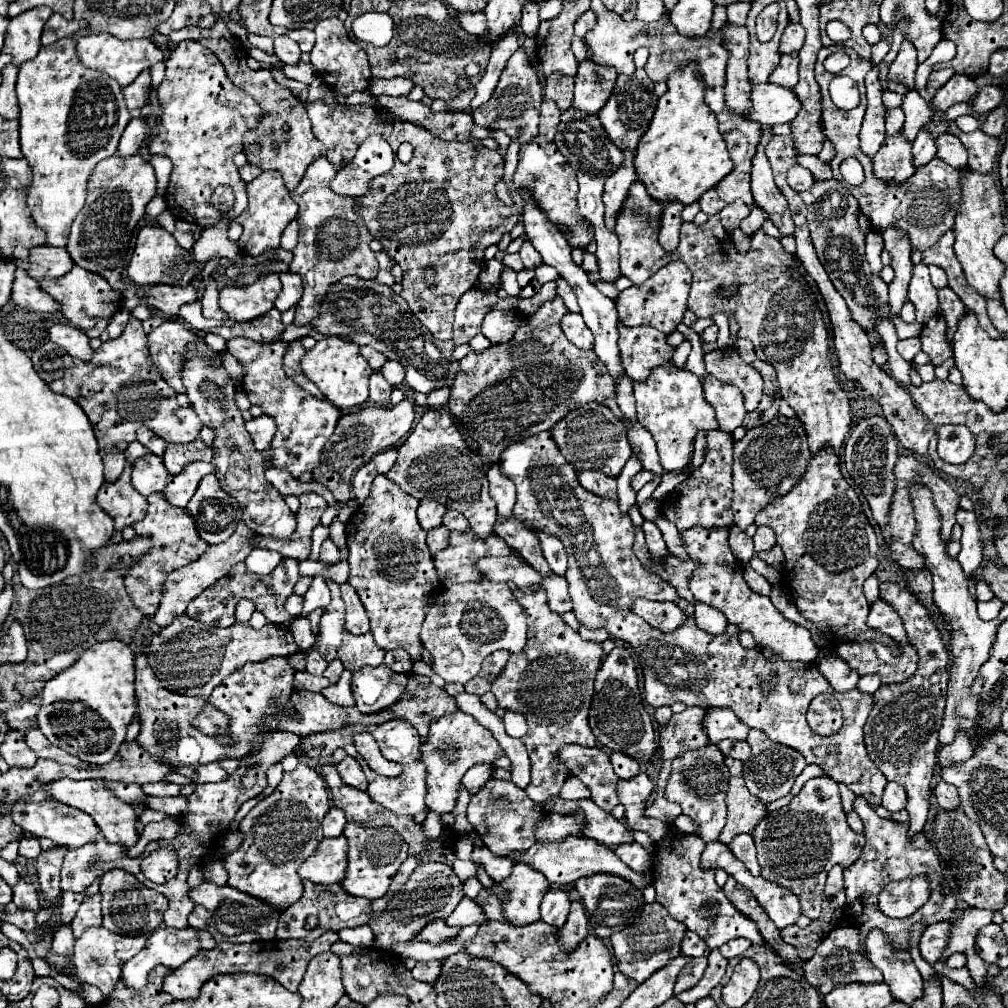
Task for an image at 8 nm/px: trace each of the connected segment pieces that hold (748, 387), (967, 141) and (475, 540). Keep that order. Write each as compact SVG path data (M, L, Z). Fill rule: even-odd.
M722 347L706 353L704 363L710 375L742 389L746 411L754 411L758 407L764 389L762 375L742 361L742 357L736 353L736 347Z
M946 121L948 123L948 133L956 135L962 145L968 151L968 165L974 171L984 171L990 173L998 155L998 139L992 139L988 135L984 135L980 129L972 131L972 133L962 133L954 121Z
M466 529L464 533L450 531L450 543L444 551L434 555L434 567L442 587L466 581L476 583L482 577L476 569L476 561L480 557L506 557L512 553L514 551L496 533L480 539L472 533L472 529Z

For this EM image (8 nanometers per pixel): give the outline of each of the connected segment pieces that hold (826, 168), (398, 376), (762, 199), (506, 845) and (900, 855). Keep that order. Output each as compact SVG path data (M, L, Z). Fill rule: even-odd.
M798 155L798 159L806 159L806 167L810 169L810 173L816 177L816 179L830 179L832 177L832 171L830 171L830 165L822 163L816 155Z
M388 361L384 367L382 367L382 375L388 379L388 383L392 387L400 387L404 383L404 367L396 361Z
M762 127L762 141L752 161L752 195L756 207L760 207L768 215L768 219L778 227L780 235L786 237L786 235L794 235L794 223L784 195L780 195L778 187L774 185L772 169L764 155L764 143L768 143L770 137L772 137L770 127Z
M490 779L468 805L468 821L496 857L510 857L512 853L528 851L536 843L536 837L532 835L536 819L540 819L540 813L534 811L534 803L528 799L526 791L518 789L510 781Z
M864 799L854 801L854 811L864 821L866 847L864 847L864 855L852 867L844 869L844 887L846 887L844 919L852 927L858 929L858 933L860 933L860 951L864 951L864 955L866 955L866 945L864 943L866 943L866 935L872 929L880 929L882 933L888 935L890 941L892 939L904 939L906 945L910 945L910 927L914 923L922 923L924 927L928 927L932 923L952 921L954 911L958 909L958 903L956 903L956 897L952 895L952 891L950 891L950 887L944 879L940 859L938 859L934 847L930 845L930 841L926 839L926 835L916 833L916 835L910 837L908 835L908 823L896 823L896 821L880 819L876 815L876 811L872 807L868 807L868 803L864 803ZM916 875L930 877L930 885L932 885L930 901L924 907L920 907L910 919L890 919L890 917L886 917L878 909L878 893L890 881L912 879Z

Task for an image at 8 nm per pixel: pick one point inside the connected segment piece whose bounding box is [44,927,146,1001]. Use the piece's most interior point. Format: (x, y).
(99, 954)

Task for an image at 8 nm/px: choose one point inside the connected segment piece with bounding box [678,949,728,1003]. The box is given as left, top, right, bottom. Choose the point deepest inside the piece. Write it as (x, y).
(717, 964)

